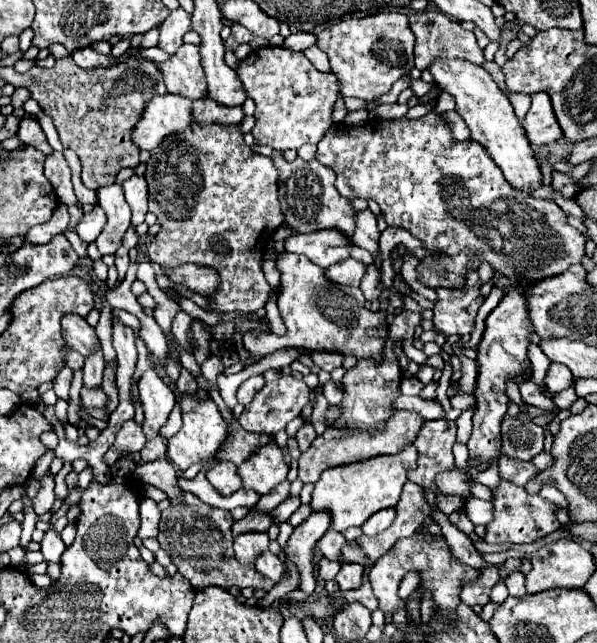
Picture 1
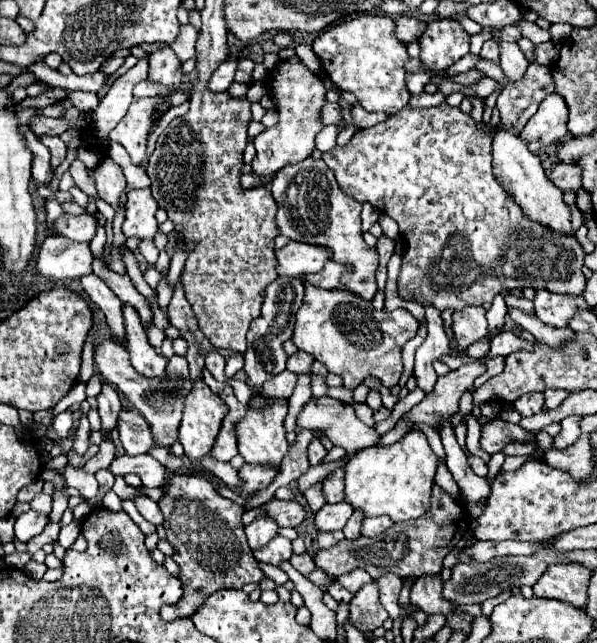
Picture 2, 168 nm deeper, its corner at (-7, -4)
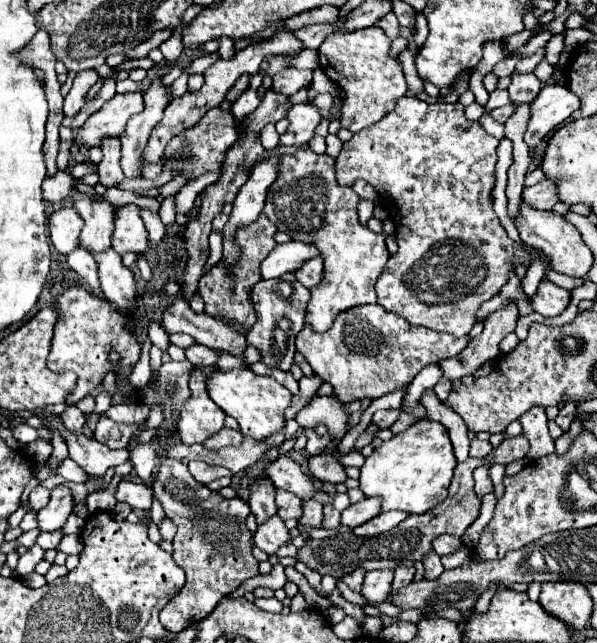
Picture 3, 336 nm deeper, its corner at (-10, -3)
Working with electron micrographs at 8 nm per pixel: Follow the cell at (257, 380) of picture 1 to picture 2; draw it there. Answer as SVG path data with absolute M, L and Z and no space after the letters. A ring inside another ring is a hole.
M279 276L275 282L271 282L265 288L263 294L263 308L259 318L255 318L251 322L251 328L247 332L247 352L245 352L245 372L249 378L249 388L253 392L261 390L261 384L269 378L273 378L275 374L285 370L287 364L287 354L283 350L283 342L291 338L293 334L293 326L295 326L295 314L303 302L305 296L305 286L299 278L287 278L287 276Z

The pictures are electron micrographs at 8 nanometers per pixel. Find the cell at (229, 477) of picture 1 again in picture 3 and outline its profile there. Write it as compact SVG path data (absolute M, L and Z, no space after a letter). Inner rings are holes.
M284 453L284 455L280 455L276 461L268 463L268 465L264 467L264 475L272 481L274 487L292 491L292 493L296 493L302 501L310 499L310 495L314 493L312 479L302 473L300 465L294 463L294 459L290 457L290 453Z

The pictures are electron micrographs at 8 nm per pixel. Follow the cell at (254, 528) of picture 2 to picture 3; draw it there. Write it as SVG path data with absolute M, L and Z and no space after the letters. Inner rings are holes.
M254 479L248 505L250 505L252 513L256 515L256 523L258 525L262 521L266 521L266 517L274 517L276 515L274 485L268 479Z

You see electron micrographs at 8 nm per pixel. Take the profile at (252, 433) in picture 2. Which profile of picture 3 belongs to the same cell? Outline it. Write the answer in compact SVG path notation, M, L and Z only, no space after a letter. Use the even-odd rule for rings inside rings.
M220 369L208 379L208 395L210 399L230 417L234 417L240 425L240 433L248 439L268 439L282 431L284 427L284 411L290 407L292 393L274 381L272 377L254 375L250 369L234 369L222 373Z

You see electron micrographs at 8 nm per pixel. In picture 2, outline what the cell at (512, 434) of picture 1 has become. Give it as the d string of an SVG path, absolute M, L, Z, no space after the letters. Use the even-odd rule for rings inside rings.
M493 420L493 422L481 426L479 444L487 454L497 454L499 450L503 450L503 446L511 438L523 438L523 434L527 434L527 430L523 430L517 424L503 422L503 420Z

